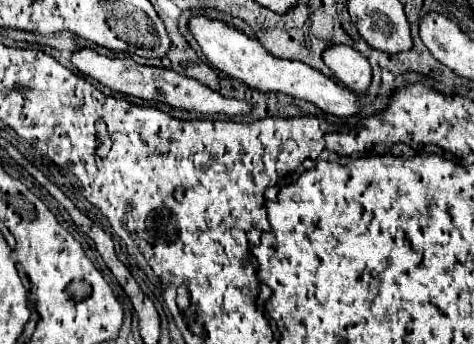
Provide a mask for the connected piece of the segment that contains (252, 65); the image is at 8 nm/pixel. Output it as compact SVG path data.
M193 16L187 22L187 28L191 36L197 40L201 52L205 58L221 72L225 72L229 78L241 80L247 86L261 90L261 92L281 92L289 94L293 98L309 100L323 112L335 114L335 116L351 116L355 114L357 108L357 96L349 90L343 90L337 82L321 74L319 70L297 62L297 60L283 60L273 54L269 54L255 38L245 36L239 28L229 26L223 20L217 18L205 18L205 16Z

